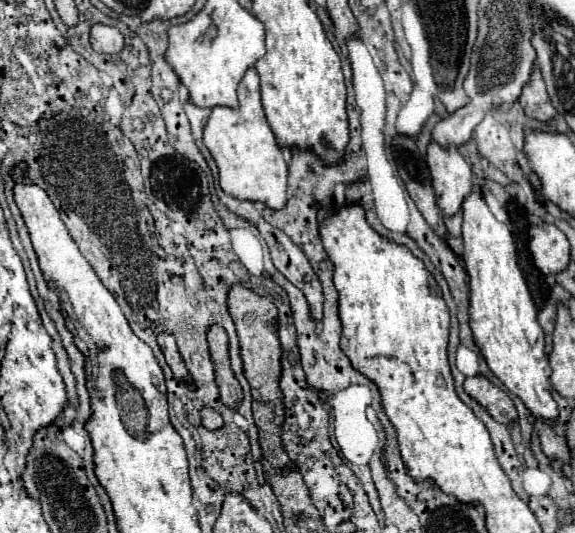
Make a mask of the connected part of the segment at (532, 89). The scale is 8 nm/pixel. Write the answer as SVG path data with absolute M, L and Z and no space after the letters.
M534 70L526 90L522 92L520 106L524 108L526 116L530 116L534 120L540 120L540 122L550 122L556 116L556 110L550 102L550 96L546 92L546 84L542 80L540 70Z

